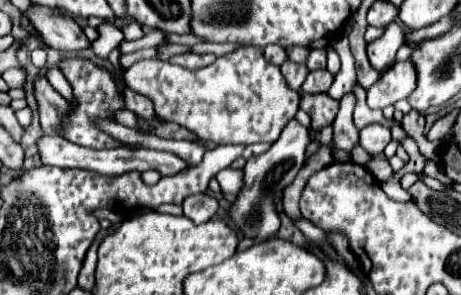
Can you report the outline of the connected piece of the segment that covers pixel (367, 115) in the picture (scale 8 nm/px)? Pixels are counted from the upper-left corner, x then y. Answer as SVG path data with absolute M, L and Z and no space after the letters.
M354 86L354 92L356 92L357 103L353 111L353 121L359 130L372 123L382 124L387 128L394 125L401 127L401 122L395 119L386 119L382 110L370 110L366 104L366 90L364 88Z

